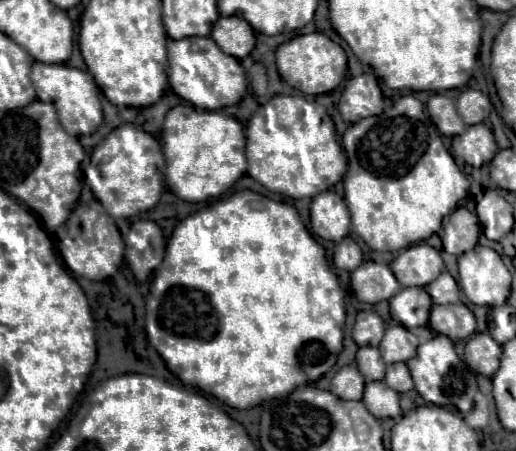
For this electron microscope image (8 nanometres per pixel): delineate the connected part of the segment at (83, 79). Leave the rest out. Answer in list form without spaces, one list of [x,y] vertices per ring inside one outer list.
[[[34,63],[30,79],[36,87],[36,95],[44,103],[54,103],[58,111],[58,119],[62,127],[70,135],[90,135],[102,123],[102,105],[100,105],[100,89],[96,87],[92,75],[82,69],[66,67],[66,65],[48,65]]]

